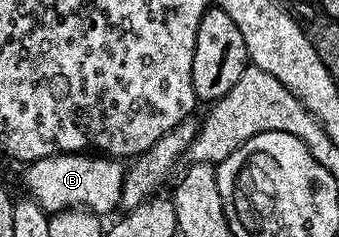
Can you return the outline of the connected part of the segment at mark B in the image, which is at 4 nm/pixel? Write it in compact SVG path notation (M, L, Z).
M90 152L80 154L53 154L29 163L26 170L26 190L47 212L85 208L99 216L109 210L118 210L122 201L124 166L109 156L95 156Z

